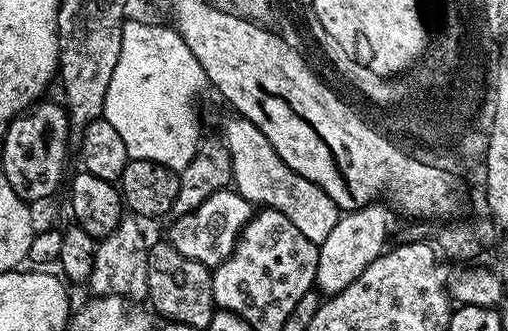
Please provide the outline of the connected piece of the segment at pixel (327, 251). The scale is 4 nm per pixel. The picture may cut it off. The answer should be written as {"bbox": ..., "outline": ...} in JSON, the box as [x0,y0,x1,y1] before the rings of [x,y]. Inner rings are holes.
{"bbox":[315,202,391,296],"outline":[[[380,202],[342,214],[335,229],[331,229],[327,241],[320,243],[317,249],[319,261],[315,287],[322,296],[337,295],[347,289],[347,285],[351,285],[351,281],[355,281],[355,277],[359,277],[359,273],[363,273],[363,269],[367,269],[367,265],[375,261],[375,257],[383,254],[387,247],[385,238],[389,235],[389,215],[391,216],[390,208]]]}

